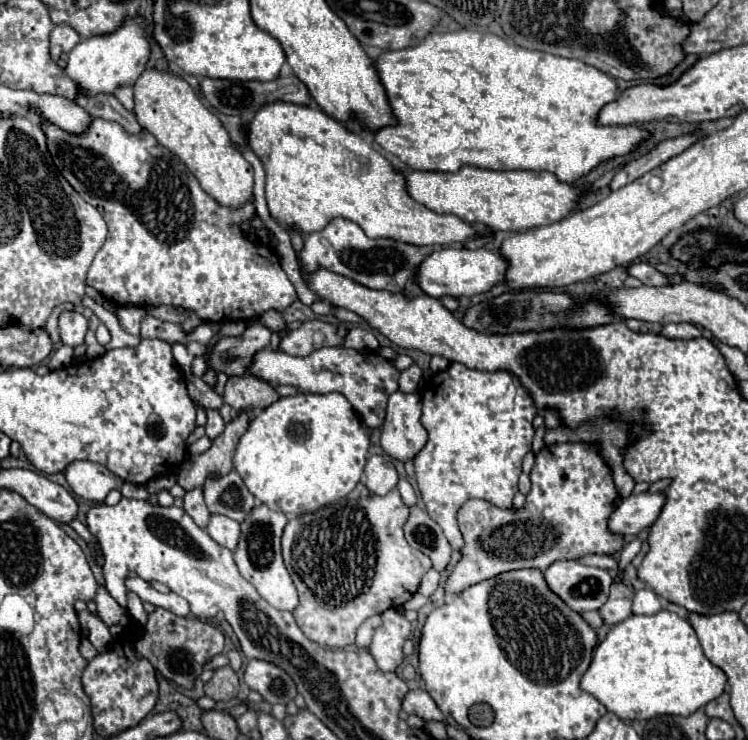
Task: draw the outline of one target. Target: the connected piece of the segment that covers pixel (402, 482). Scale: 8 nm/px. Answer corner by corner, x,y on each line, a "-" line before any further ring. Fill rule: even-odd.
399,479
399,485
397,485
397,489
399,489
399,493
401,493
401,497
403,497
403,503
405,505
415,505
415,501
417,501
417,497
415,497
415,491
413,491
413,487
411,487
411,483
407,481
407,479

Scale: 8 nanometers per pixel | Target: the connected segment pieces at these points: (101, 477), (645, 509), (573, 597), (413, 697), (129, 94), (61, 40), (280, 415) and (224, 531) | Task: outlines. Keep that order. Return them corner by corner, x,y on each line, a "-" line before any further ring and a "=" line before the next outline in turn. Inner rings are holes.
73,461
65,469
69,487
83,499
101,503
111,489
121,489
123,479
115,477
105,465
93,461
=
663,491
625,497
609,519
609,531
619,535
637,535
647,531
657,521
665,501
667,497
=
557,561
545,571
547,585
577,613
599,611
609,597
613,577
579,561
=
421,689
409,691
405,695
405,699
403,699
403,709
409,715
421,717
423,721
439,721
439,723
445,723
443,713
439,711
439,707
435,705
435,701
431,699
431,695
427,691
421,691
=
121,85
121,87
117,87
115,89
115,93
113,93
119,101
121,101
121,105
125,107
125,109
133,109
133,89
131,87
127,87
127,85
=
67,23
55,25
51,31
51,57
59,59
61,53
69,53
79,41
81,41
81,37
71,25
67,25
=
297,393
293,397
277,399
273,405
269,405
251,419
249,429
237,443
233,465
235,471
243,477
249,491
269,509
281,511
285,515
303,515
349,495
359,483
363,467
367,489
375,495
387,495
397,485
397,469
387,455
373,455
367,461
367,451
369,435
357,413
353,411
351,403
341,393
=
215,513
215,515
209,517
209,525
207,525
205,531
207,531
219,545
223,545
223,547
227,547
227,549
231,549
231,551
237,547
237,539
239,539
239,533
241,533
237,521
231,521
229,517
223,517
223,515
219,515
219,513

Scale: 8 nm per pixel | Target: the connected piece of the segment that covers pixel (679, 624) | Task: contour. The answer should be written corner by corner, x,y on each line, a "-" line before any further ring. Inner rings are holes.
665,609
655,615
631,615
625,621
613,625
599,647
595,647
593,663
581,679
581,689
599,699
607,707
607,711
613,711
623,721
651,719
657,715
689,717
691,713
719,697
725,691
725,685
727,675
705,657
689,621

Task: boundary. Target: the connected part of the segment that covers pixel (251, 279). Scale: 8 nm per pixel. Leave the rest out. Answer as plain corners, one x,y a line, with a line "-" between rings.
39,117
41,127
47,135
47,147
49,153
53,157
55,167
61,171
61,175
71,183
71,187
93,207
99,209
99,213
103,215
103,219
107,221
109,227
109,235
105,245
97,251
89,273
87,273
87,285
97,289
99,293
103,293
103,297
107,297
109,301
115,303
133,303
133,305
173,305
173,307
183,307
189,311
195,311
203,321
211,321
211,323
219,323
219,321
249,321
255,317
261,317
263,313
275,309
277,313
283,313
287,307
291,307
291,303
297,299
297,291
293,287
293,283
289,281
289,277
285,275
285,271
279,265
279,257
275,251
271,251
271,247
253,243
241,229
241,225
245,221
249,221
255,215
255,199
247,201
241,207
223,207
219,205
211,195
207,195
203,189
199,189
199,181
191,175
191,171
187,171
187,167
179,161
179,157
175,157
169,149
165,149
163,145
157,143
157,139
147,131
141,129
141,133
131,135
127,133
119,123
115,121
105,121
105,119
93,119
91,125
87,127
87,133
81,135
73,135
67,133
65,129
59,129
57,125
51,125
51,121
43,121
43,117

